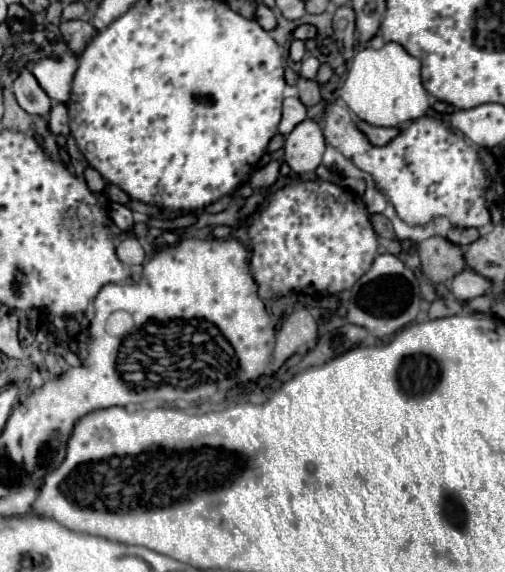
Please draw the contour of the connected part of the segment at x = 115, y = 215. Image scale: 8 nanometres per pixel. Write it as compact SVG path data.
M110 203L108 215L110 215L110 219L114 221L114 225L116 225L120 231L130 233L130 229L132 229L132 211L130 211L126 205Z

